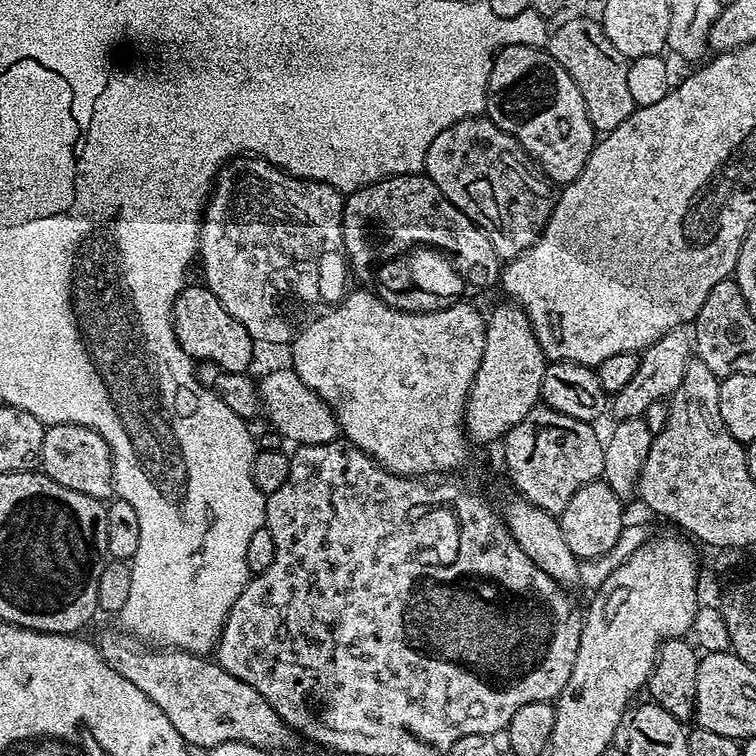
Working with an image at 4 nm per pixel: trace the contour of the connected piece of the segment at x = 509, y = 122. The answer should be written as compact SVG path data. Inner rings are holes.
M511 44L497 52L488 79L484 112L487 119L494 121L521 144L535 167L556 186L572 184L574 178L582 174L582 166L586 166L586 158L590 158L598 139L598 133L586 114L586 102L582 102L582 94L578 94L578 86L574 86L574 78L570 78L570 74L566 74L566 70L562 70L562 66L558 66L544 48Z

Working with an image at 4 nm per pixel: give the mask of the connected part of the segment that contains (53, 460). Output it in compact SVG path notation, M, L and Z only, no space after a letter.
M50 424L44 429L39 467L44 475L54 478L58 486L70 486L78 494L90 494L90 498L107 501L113 495L112 455L110 446L94 430L77 424Z

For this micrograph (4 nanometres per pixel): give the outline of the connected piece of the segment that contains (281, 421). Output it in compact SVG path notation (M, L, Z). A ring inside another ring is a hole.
M291 366L276 368L258 380L258 389L263 415L268 415L270 423L280 436L293 440L293 445L330 444L337 439L336 419L328 404L306 382L298 378Z

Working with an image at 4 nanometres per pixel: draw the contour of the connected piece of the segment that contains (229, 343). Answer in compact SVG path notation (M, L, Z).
M186 286L174 302L172 329L182 350L186 350L186 354L191 356L193 361L209 360L210 363L217 364L216 368L221 373L247 373L250 369L248 367L252 364L254 342L250 334L246 334L246 326L242 326L242 322L226 314L222 302L214 298L214 294L207 286L199 287Z

